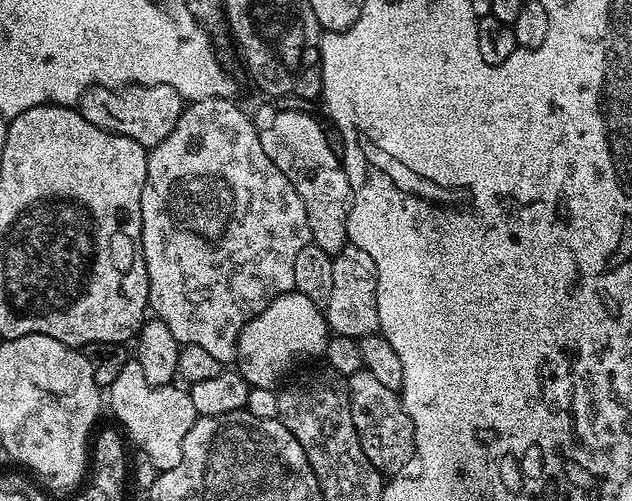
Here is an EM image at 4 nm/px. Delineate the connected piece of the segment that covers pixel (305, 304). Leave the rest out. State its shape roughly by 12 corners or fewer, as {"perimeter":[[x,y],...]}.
{"perimeter":[[295,289],[242,329],[235,366],[250,388],[275,388],[320,359],[321,304]]}

